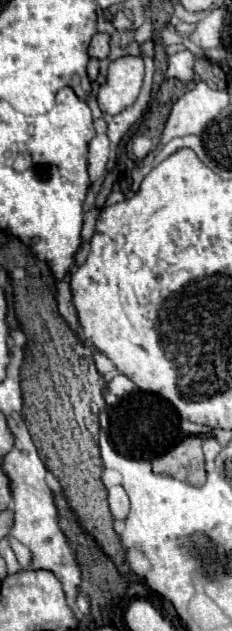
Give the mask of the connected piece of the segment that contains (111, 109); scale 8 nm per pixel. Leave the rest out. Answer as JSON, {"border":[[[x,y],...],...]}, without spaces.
{"border":[[[120,57],[108,67],[108,81],[98,91],[98,105],[102,113],[116,115],[130,107],[142,87],[144,63],[140,57]]]}

